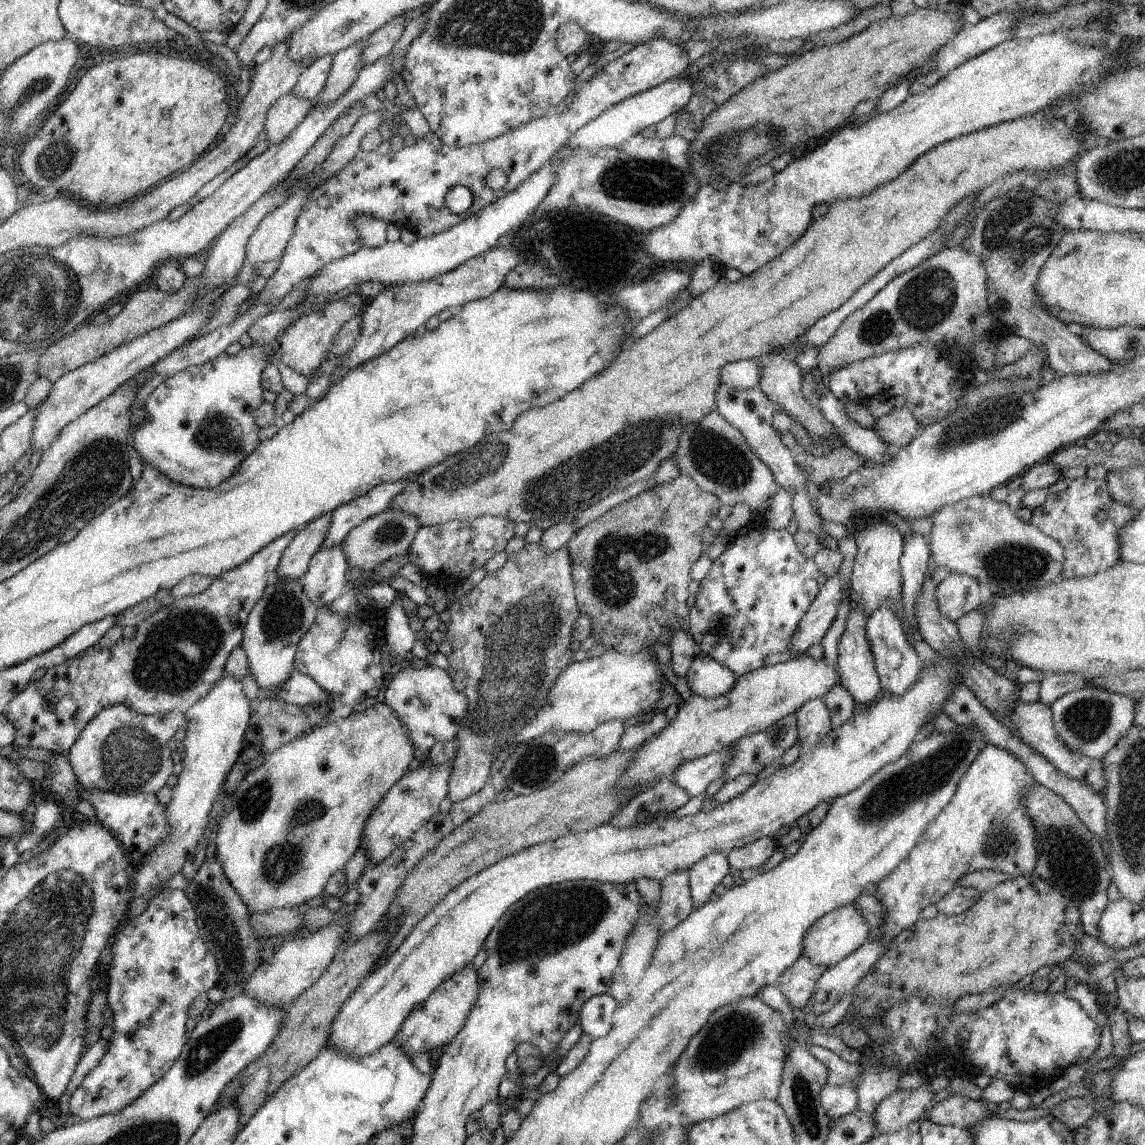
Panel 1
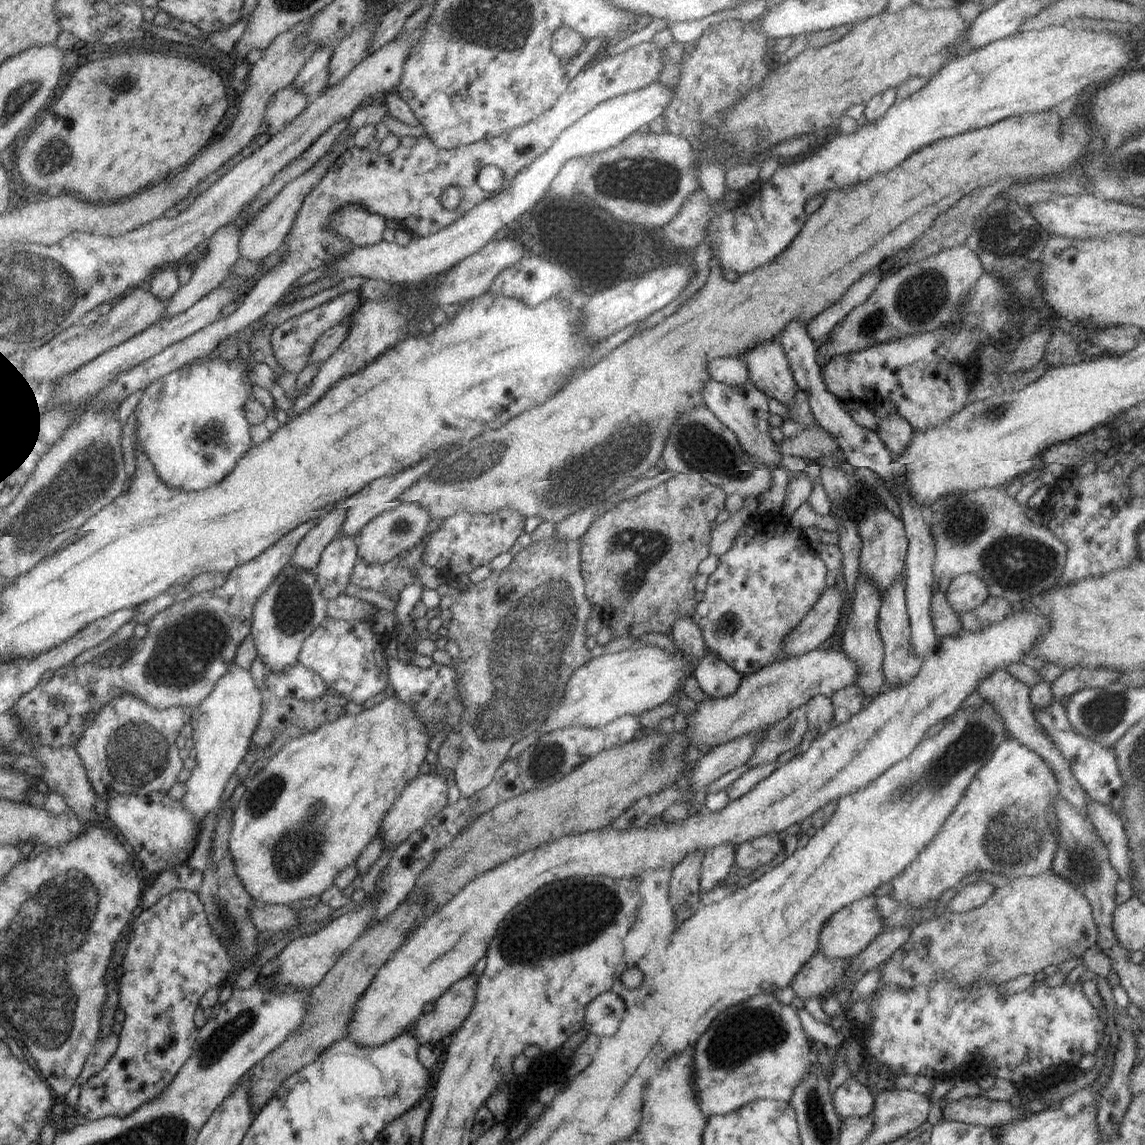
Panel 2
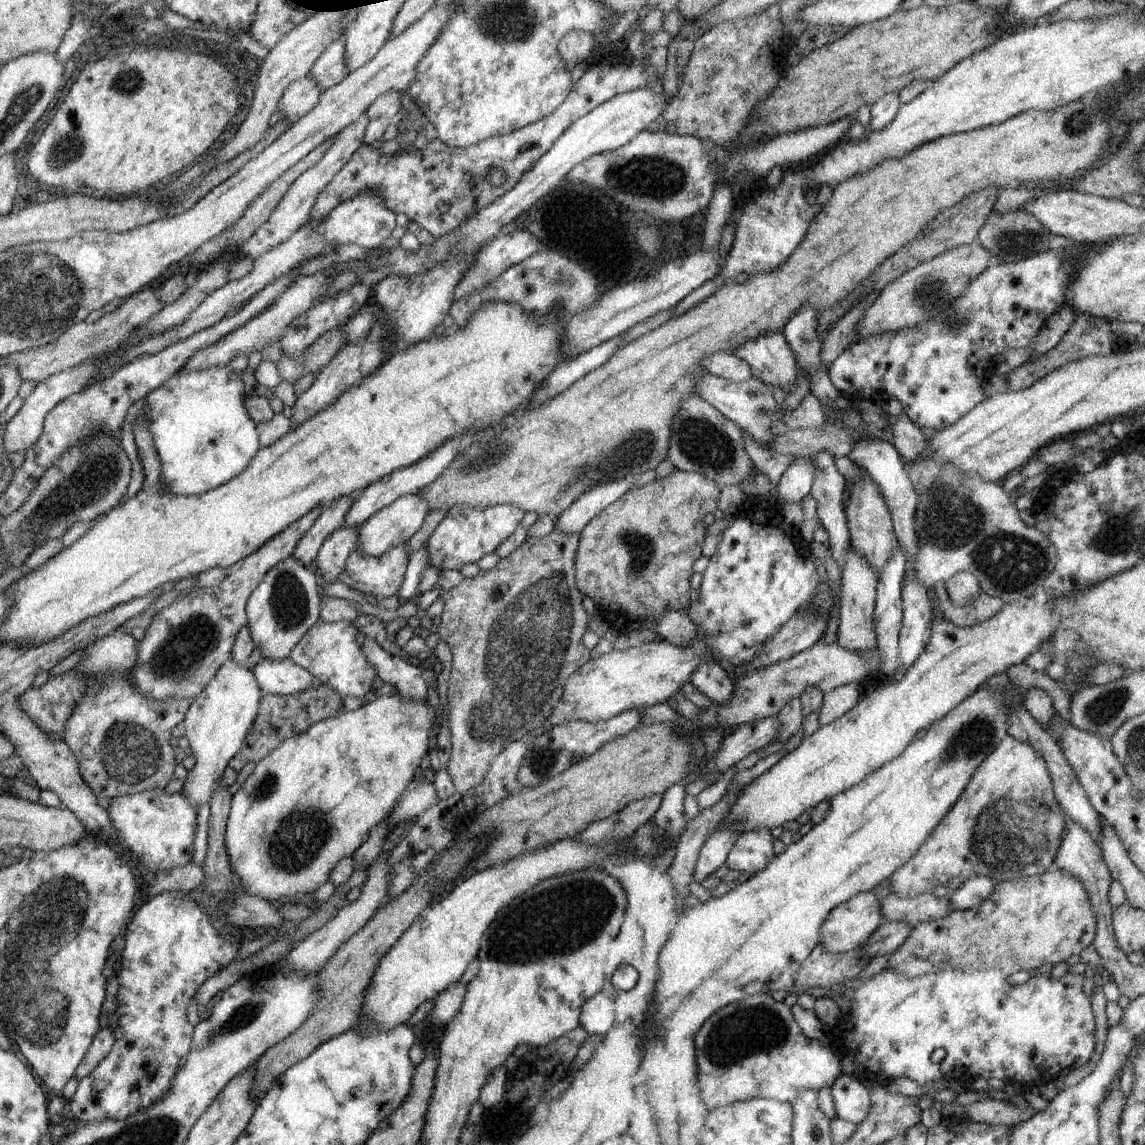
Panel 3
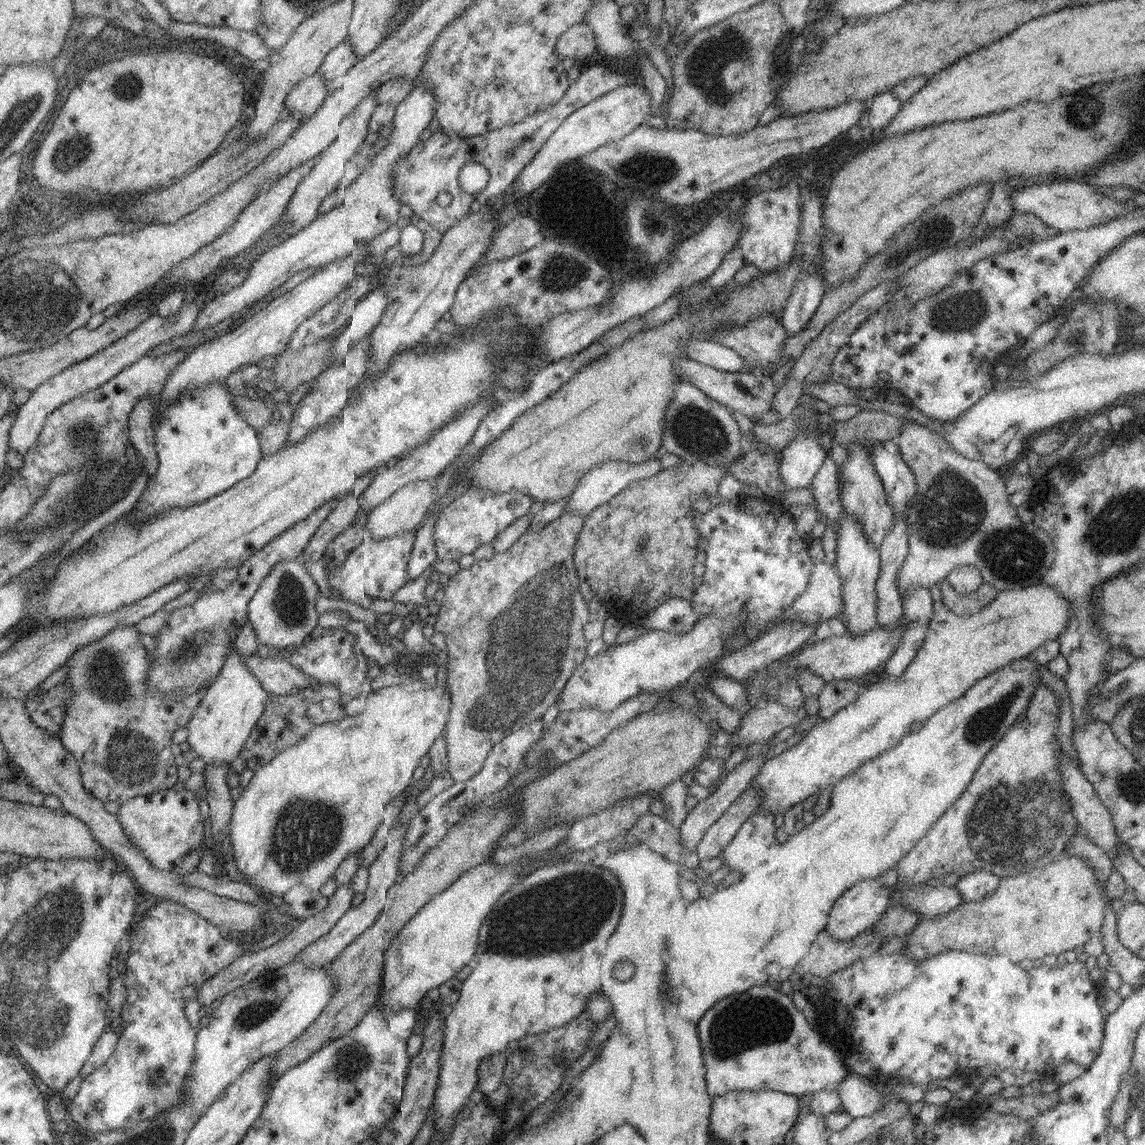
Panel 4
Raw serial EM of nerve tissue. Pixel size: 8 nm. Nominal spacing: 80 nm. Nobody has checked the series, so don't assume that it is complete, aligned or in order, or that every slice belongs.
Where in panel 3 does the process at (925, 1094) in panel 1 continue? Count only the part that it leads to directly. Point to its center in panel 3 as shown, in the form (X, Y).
(893, 1115)

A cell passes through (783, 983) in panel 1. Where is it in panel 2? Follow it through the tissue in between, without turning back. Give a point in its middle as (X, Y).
(820, 976)

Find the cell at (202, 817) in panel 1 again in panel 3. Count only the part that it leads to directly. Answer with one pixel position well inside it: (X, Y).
(218, 721)

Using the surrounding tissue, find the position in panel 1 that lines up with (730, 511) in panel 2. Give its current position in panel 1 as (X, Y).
(723, 511)

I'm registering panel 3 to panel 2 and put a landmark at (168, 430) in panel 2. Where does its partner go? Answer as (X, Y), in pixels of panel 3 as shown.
(175, 430)

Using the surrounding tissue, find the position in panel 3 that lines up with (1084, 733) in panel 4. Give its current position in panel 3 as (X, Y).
(1084, 739)

